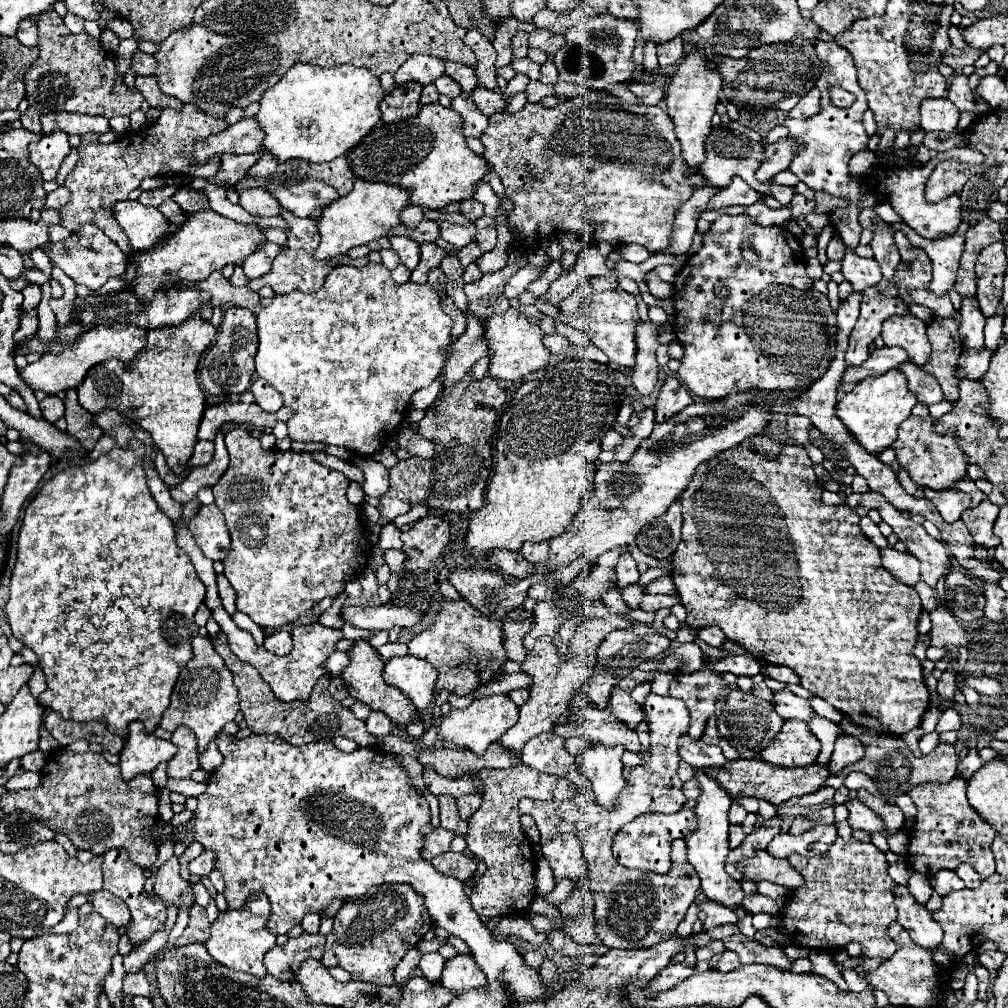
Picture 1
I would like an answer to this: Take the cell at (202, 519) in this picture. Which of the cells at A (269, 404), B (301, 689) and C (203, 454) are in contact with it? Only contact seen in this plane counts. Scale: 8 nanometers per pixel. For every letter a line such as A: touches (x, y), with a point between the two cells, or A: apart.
A: apart
B: touches (198, 545)
C: apart

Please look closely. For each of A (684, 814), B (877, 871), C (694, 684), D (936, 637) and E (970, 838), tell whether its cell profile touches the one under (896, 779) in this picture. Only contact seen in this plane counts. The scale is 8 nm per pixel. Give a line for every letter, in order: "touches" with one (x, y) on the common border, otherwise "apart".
A: apart
B: apart
C: apart
D: apart
E: touches (932, 782)

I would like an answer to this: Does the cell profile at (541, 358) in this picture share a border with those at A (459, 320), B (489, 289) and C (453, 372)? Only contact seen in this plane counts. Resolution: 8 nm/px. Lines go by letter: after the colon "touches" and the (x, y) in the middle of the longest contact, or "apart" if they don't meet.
A: apart
B: touches (497, 313)
C: touches (483, 337)

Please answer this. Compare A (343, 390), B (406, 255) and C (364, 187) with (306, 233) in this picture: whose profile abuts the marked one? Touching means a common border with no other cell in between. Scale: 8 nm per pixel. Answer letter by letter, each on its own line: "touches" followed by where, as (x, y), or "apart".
A: touches (307, 292)
B: apart
C: touches (318, 245)

